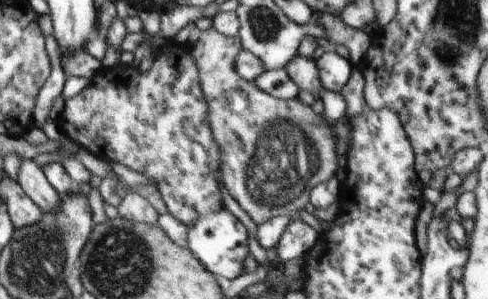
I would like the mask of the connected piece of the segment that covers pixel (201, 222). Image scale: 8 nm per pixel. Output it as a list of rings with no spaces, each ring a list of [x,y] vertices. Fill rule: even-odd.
[[[222,209],[217,213],[211,213],[206,217],[200,217],[189,228],[189,249],[194,256],[216,276],[224,276],[228,280],[234,280],[246,273],[244,261],[248,258],[248,230],[244,224],[228,211]]]

